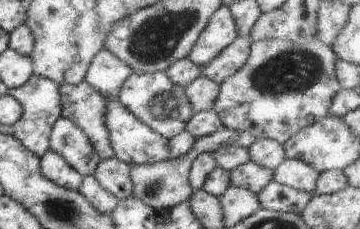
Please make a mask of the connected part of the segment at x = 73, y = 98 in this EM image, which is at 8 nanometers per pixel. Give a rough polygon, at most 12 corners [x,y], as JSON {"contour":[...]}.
{"contour":[[85,80],[59,85],[61,117],[83,130],[100,160],[115,157],[106,96]]}

